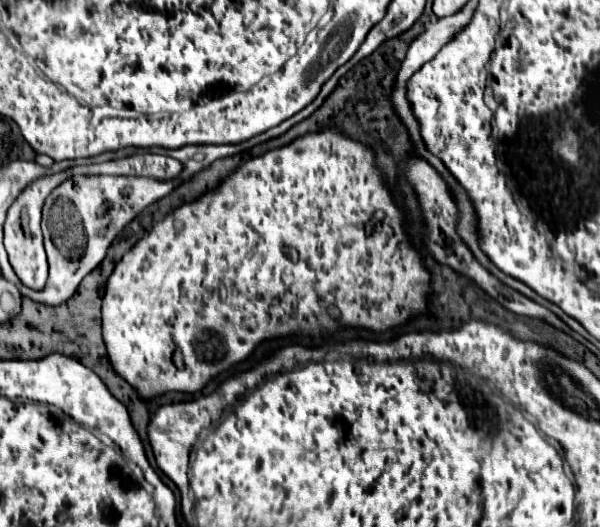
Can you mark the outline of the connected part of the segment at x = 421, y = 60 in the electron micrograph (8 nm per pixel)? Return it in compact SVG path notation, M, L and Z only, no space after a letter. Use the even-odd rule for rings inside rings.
M470 1L462 11L450 15L450 17L442 17L436 23L432 23L418 39L414 39L414 43L408 49L408 55L400 67L398 79L396 79L396 87L392 93L392 101L408 101L406 99L406 81L430 59L436 57L436 53L448 43L452 41L452 37L462 31L462 27L466 27L466 23L472 19L474 11L476 11L478 1Z

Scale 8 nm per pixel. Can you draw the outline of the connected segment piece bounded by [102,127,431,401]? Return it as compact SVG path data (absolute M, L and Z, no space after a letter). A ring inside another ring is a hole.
M328 127L318 133L306 133L292 143L266 151L260 157L254 157L246 163L242 163L234 175L224 179L220 183L220 191L212 191L212 195L202 195L196 203L180 205L176 211L160 219L152 231L120 259L120 263L114 267L112 275L108 277L104 299L102 299L102 331L104 331L104 343L108 347L108 361L112 363L112 369L116 369L116 375L120 375L142 401L150 401L154 397L160 397L170 391L178 393L196 393L202 391L216 375L228 371L236 363L244 361L254 353L254 349L268 339L278 339L286 335L320 335L328 337L328 330L336 330L340 326L328 314L328 307L336 305L342 313L342 325L344 327L362 327L374 333L382 333L386 329L392 329L396 325L406 323L408 319L416 315L428 315L428 297L430 295L430 273L423 265L420 255L408 235L366 235L364 225L372 219L376 209L396 209L394 197L386 185L384 173L380 167L376 167L376 155L374 149L366 143L354 141L336 127ZM288 249L298 251L298 261L294 263L288 257Z

